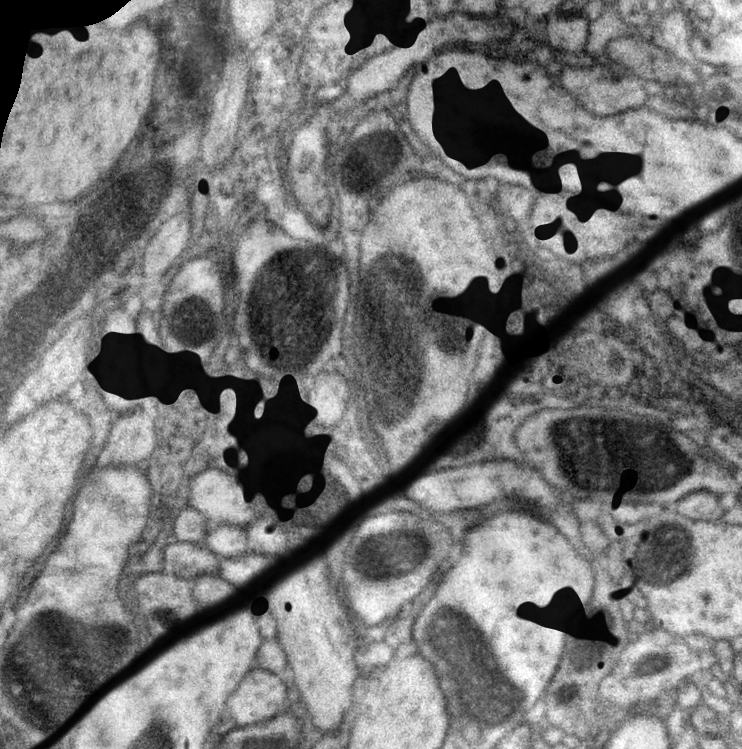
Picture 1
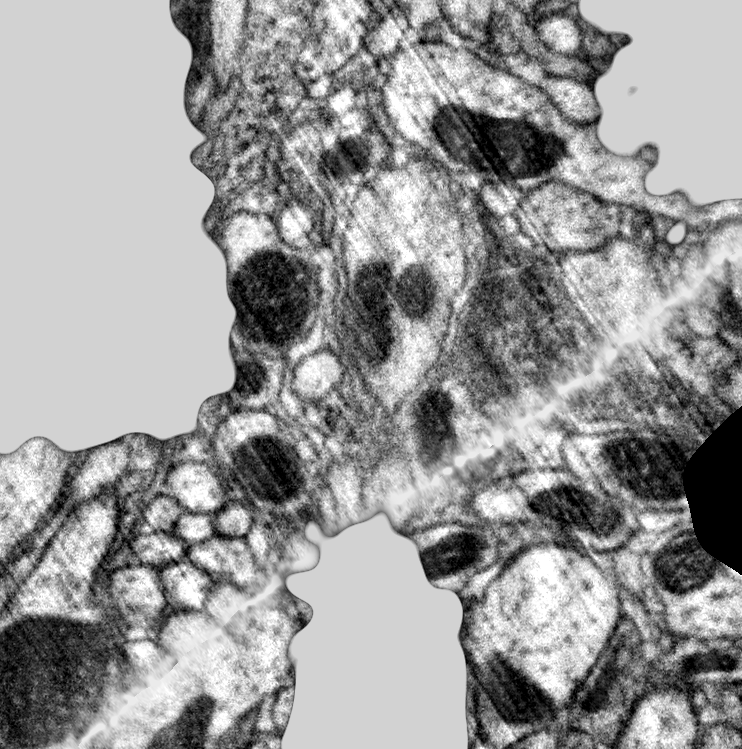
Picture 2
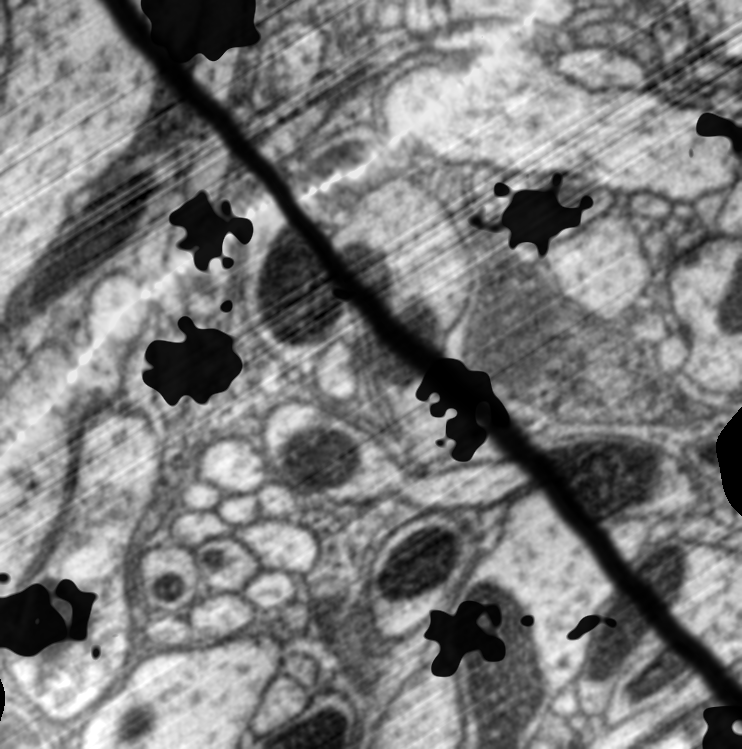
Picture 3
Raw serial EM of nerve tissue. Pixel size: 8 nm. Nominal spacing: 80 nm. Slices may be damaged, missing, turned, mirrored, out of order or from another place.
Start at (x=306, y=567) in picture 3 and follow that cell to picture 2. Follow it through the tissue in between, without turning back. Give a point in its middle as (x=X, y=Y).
(x=228, y=559)

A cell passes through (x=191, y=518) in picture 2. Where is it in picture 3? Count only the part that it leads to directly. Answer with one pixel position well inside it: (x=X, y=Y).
(x=240, y=511)

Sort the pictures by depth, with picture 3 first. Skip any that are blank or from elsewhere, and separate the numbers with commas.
3, 1, 2

